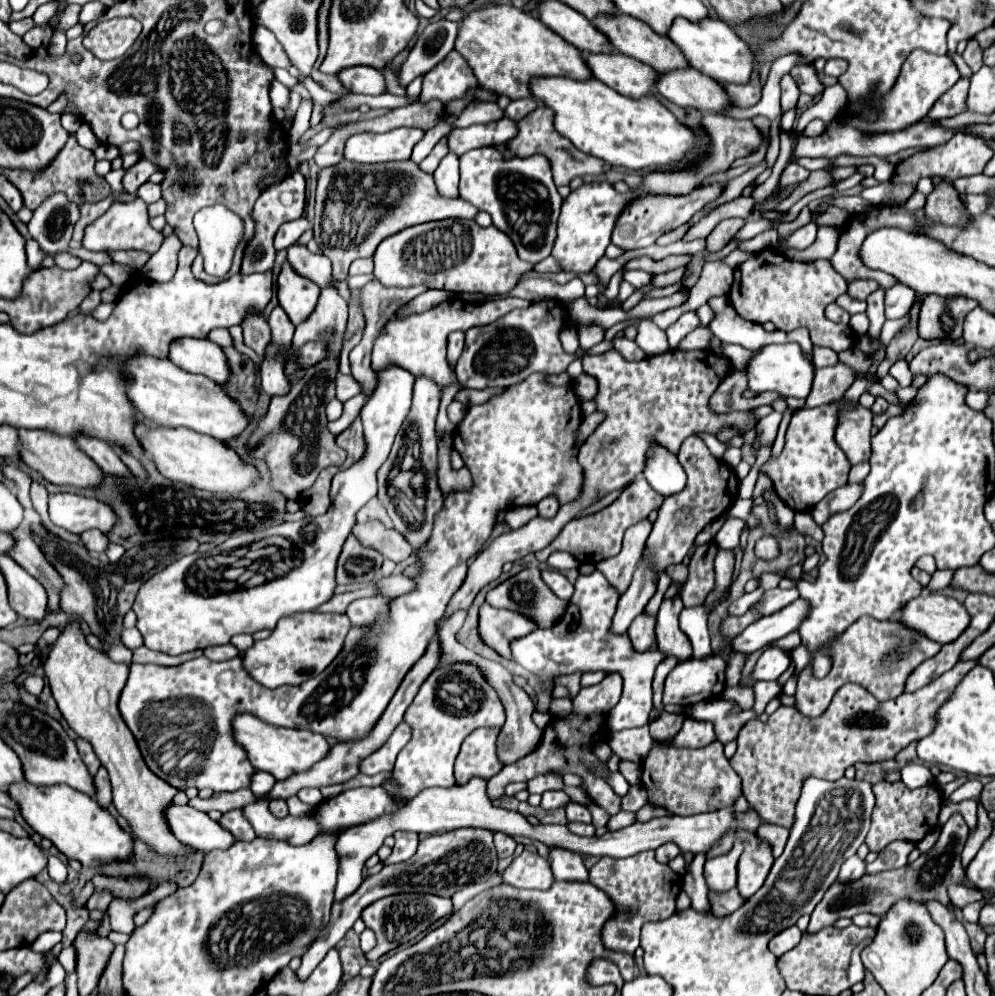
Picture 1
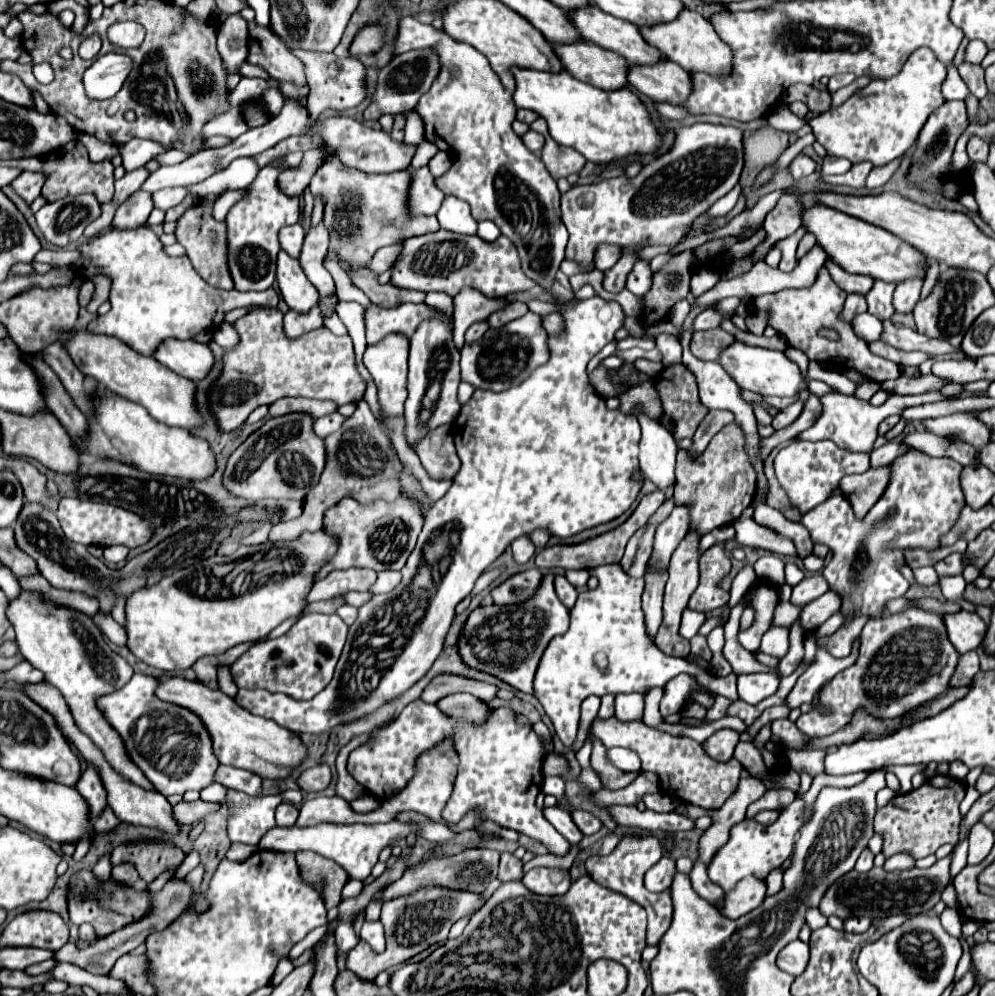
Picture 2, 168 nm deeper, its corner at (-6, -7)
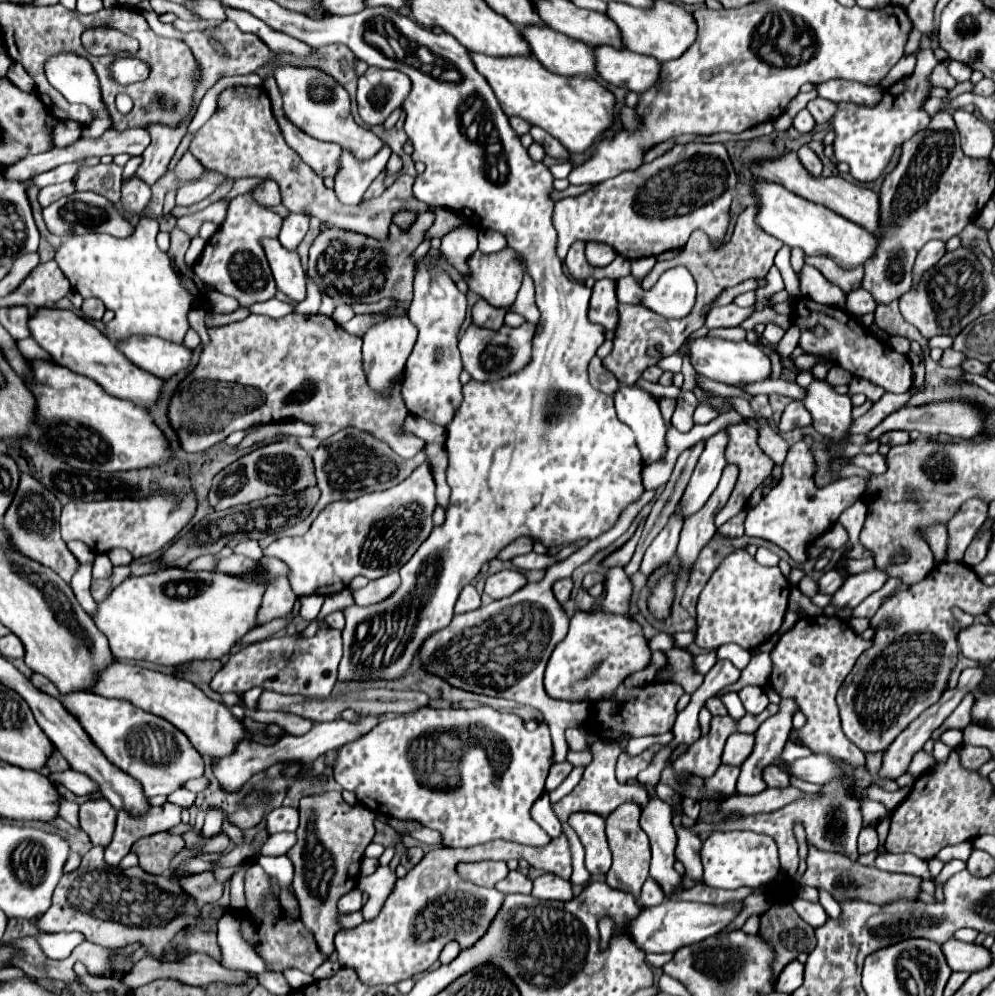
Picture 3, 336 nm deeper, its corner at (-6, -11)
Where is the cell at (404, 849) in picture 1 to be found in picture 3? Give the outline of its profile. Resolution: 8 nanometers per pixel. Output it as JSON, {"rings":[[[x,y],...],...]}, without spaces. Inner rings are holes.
{"rings":[[[359,911],[349,913],[349,915],[339,915],[339,923],[343,929],[351,929],[351,927],[357,927],[359,923],[363,923],[363,915]]]}

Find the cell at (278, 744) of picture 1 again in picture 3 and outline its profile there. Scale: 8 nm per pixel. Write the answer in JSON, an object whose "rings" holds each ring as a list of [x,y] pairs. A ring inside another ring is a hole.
{"rings":[[[113,661],[111,665],[99,671],[99,677],[95,677],[95,683],[89,687],[89,691],[109,699],[129,701],[131,705],[147,713],[163,717],[165,721],[175,725],[181,733],[185,733],[191,745],[207,759],[231,755],[239,739],[249,739],[249,733],[243,729],[241,721],[235,719],[223,703],[209,699],[191,681],[185,681],[173,675],[165,675],[165,673],[123,663],[123,661]]]}

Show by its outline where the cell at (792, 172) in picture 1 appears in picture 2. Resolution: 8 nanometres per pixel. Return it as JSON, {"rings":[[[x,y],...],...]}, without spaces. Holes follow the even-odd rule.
{"rings":[[[797,155],[797,157],[793,159],[793,163],[789,165],[789,173],[793,175],[793,179],[801,179],[801,177],[813,173],[815,169],[817,169],[815,161],[809,159],[809,157],[805,157],[805,155]]]}

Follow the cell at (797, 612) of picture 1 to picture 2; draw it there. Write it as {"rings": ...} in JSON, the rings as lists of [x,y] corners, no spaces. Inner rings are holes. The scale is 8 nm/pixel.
{"rings":[[[827,591],[825,595],[821,595],[819,599],[811,601],[809,605],[805,605],[801,609],[799,621],[801,621],[803,631],[817,629],[819,625],[823,625],[837,611],[839,611],[839,595],[835,595],[833,591]]]}

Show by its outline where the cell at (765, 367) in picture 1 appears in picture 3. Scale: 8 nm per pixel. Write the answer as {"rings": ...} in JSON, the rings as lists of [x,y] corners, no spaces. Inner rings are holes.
{"rings":[[[699,337],[699,339],[691,339],[689,343],[685,343],[683,347],[683,355],[689,357],[693,369],[701,375],[705,375],[707,379],[719,381],[719,383],[753,383],[759,379],[769,379],[771,373],[771,361],[769,357],[761,351],[761,347],[749,343],[749,341],[727,341],[727,339],[719,339],[719,337]]]}

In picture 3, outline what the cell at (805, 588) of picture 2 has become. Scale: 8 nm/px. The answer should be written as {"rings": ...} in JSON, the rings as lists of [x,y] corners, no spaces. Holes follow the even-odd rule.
{"rings":[[[835,569],[827,571],[827,573],[819,579],[821,593],[829,593],[829,595],[833,595],[843,583],[845,583],[845,577],[843,577],[839,571],[835,571]]]}

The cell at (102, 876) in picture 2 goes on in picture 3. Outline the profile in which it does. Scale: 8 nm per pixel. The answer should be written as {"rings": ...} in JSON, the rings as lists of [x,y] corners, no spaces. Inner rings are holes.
{"rings":[[[165,803],[161,807],[151,807],[147,813],[131,815],[127,811],[117,813],[117,829],[113,835],[111,845],[105,849],[105,859],[113,867],[131,851],[131,845],[145,837],[159,831],[169,831],[181,823],[181,807],[173,803]]]}

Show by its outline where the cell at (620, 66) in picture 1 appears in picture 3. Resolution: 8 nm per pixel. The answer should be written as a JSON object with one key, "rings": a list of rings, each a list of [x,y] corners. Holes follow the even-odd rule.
{"rings":[[[523,27],[523,39],[531,47],[531,55],[549,71],[559,75],[593,75],[595,73],[595,57],[593,49],[581,41],[569,39],[567,35],[553,31],[549,27]]]}

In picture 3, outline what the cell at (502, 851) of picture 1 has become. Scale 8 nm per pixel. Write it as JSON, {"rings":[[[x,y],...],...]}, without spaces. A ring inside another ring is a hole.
{"rings":[[[519,869],[517,871],[509,871],[509,875],[507,875],[507,879],[503,879],[503,881],[499,881],[497,885],[495,885],[501,893],[523,893],[523,895],[529,895],[531,893],[531,889],[533,889],[533,883],[531,883],[531,879],[527,877],[527,875],[523,875]]]}

